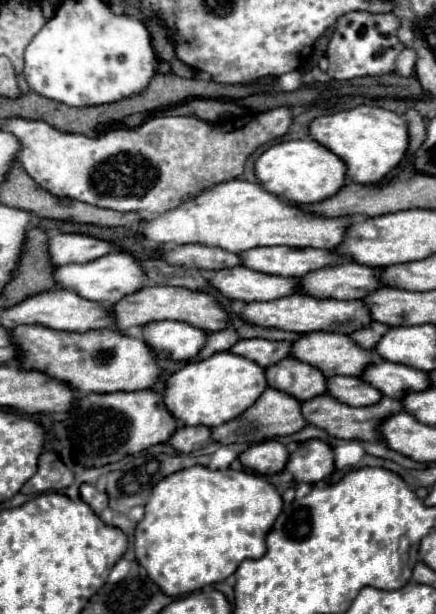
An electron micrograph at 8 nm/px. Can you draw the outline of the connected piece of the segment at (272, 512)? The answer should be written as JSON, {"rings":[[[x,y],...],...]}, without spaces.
{"rings":[[[202,465],[172,473],[154,485],[146,503],[144,519],[136,527],[134,553],[138,563],[148,571],[148,577],[172,597],[186,595],[204,585],[214,585],[230,577],[244,559],[258,559],[266,553],[266,533],[272,529],[282,511],[282,497],[276,487],[259,474],[247,471],[210,471]]]}

